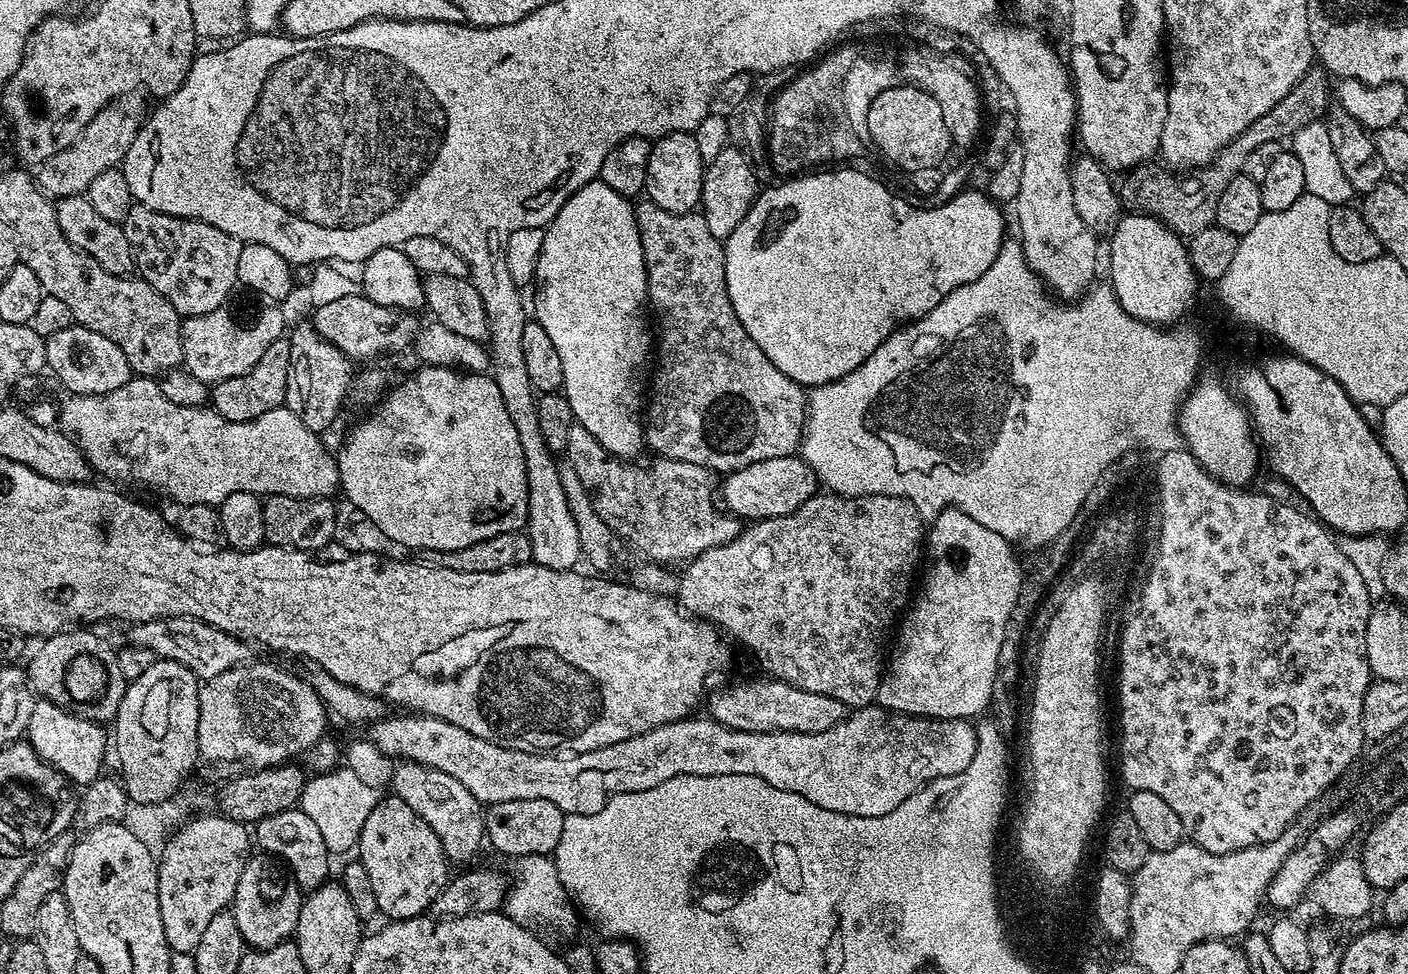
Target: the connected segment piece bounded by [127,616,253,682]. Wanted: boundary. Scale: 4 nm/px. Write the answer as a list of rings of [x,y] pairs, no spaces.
[[[161,616],[159,620],[133,624],[127,630],[129,645],[149,648],[159,659],[173,660],[186,666],[201,682],[226,674],[226,670],[253,659],[253,645],[249,641],[231,636],[229,632],[218,630],[192,616]]]

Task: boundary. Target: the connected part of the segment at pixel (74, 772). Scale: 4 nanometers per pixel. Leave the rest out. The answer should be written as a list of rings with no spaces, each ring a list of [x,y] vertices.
[[[40,698],[34,706],[34,714],[30,714],[26,742],[36,751],[38,758],[61,772],[73,785],[87,786],[99,779],[105,771],[104,755],[110,752],[110,736],[104,731],[101,725],[78,718],[72,712]]]

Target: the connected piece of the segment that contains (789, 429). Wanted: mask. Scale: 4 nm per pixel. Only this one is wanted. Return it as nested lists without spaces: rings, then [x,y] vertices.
[[[641,199],[639,203],[635,205],[635,210],[638,230],[642,238],[642,254],[646,258],[646,274],[648,275],[646,300],[654,313],[655,323],[656,320],[660,323],[658,359],[655,361],[654,375],[650,380],[650,403],[646,408],[644,439],[647,447],[653,448],[657,457],[678,462],[694,462],[694,466],[706,466],[717,474],[734,472],[754,462],[766,462],[766,458],[793,455],[804,438],[804,420],[808,417],[808,397],[805,389],[798,382],[786,378],[786,374],[782,374],[782,370],[778,370],[778,366],[774,366],[774,362],[770,362],[770,358],[762,354],[762,346],[758,346],[758,342],[754,342],[754,338],[746,334],[746,326],[738,322],[738,314],[734,314],[734,306],[730,302],[730,294],[726,286],[726,258],[723,243],[718,238],[714,238],[714,234],[710,234],[710,226],[706,226],[706,218],[699,211],[670,214],[650,199]]]

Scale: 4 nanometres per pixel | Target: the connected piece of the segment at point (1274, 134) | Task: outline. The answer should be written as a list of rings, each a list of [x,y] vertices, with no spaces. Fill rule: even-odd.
[[[1323,67],[1309,68],[1308,73],[1290,90],[1290,94],[1286,94],[1286,98],[1282,98],[1282,102],[1274,106],[1274,110],[1266,110],[1266,114],[1262,114],[1258,122],[1252,122],[1242,134],[1238,134],[1238,138],[1234,138],[1234,142],[1218,152],[1216,159],[1203,168],[1189,171],[1188,180],[1179,180],[1175,171],[1156,162],[1139,164],[1121,179],[1125,179],[1121,184],[1119,181],[1121,205],[1129,213],[1161,220],[1181,238],[1191,238],[1198,234],[1198,230],[1206,230],[1206,226],[1216,223],[1218,198],[1222,198],[1222,190],[1226,190],[1233,178],[1243,173],[1246,158],[1253,150],[1258,150],[1262,142],[1291,141],[1292,136],[1302,130],[1302,126],[1310,126],[1310,122],[1321,119],[1329,111],[1330,88],[1324,85],[1327,80],[1330,80],[1330,76]]]

